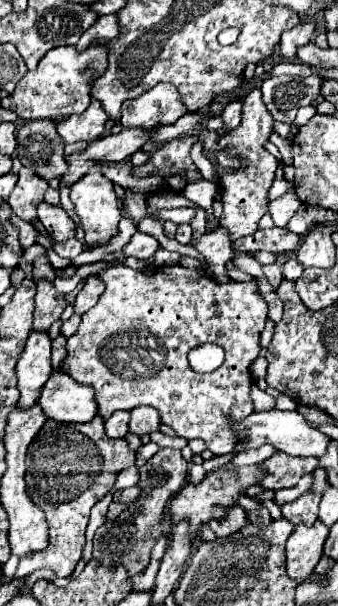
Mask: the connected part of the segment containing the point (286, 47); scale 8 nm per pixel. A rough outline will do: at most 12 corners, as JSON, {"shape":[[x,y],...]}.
{"shape":[[302,23],[282,33],[280,53],[296,59],[296,49],[312,41],[314,23]]}

